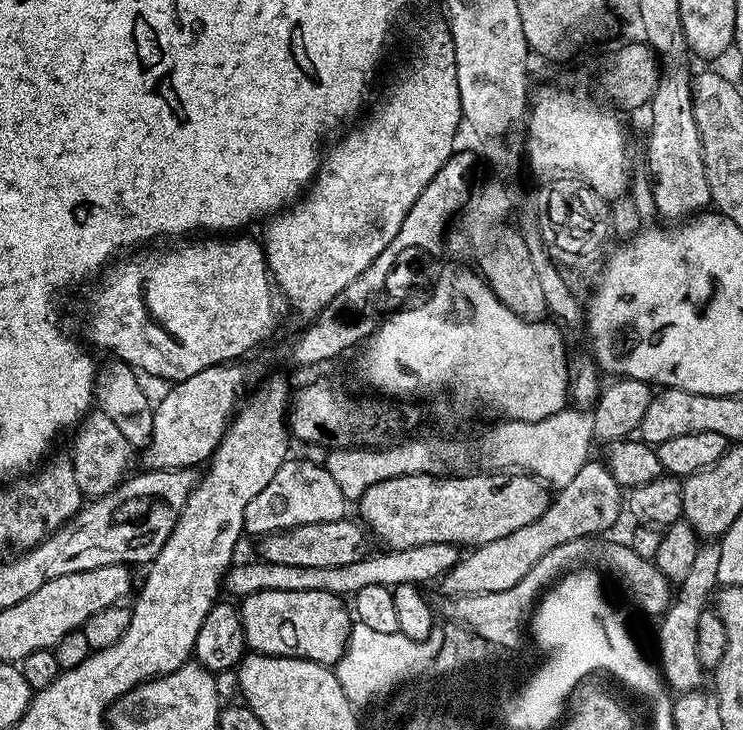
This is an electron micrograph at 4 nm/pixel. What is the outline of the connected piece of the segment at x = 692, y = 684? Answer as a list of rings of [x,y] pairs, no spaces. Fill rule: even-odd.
[[[701,543],[697,556],[694,558],[686,578],[679,581],[674,592],[672,605],[663,616],[659,617],[660,624],[660,658],[658,665],[664,673],[664,680],[673,693],[691,692],[699,689],[706,676],[706,669],[700,665],[698,656],[698,618],[709,607],[714,593],[717,591],[718,561],[722,559],[719,543]]]

